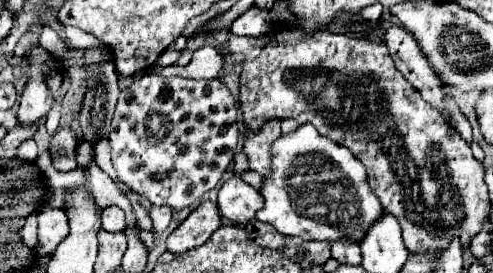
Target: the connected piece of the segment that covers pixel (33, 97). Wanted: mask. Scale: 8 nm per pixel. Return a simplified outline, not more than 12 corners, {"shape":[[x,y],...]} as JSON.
{"shape":[[32,49],[30,81],[20,97],[20,125],[36,123],[52,107],[42,67],[52,55]]}

